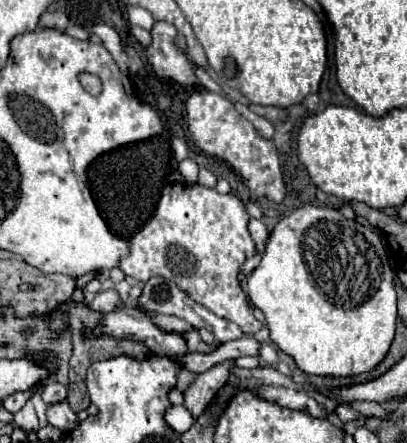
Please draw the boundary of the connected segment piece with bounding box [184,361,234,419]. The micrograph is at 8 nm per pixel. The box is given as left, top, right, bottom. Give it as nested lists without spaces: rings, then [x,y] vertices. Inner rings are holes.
[[[224,361],[206,373],[200,373],[196,381],[184,391],[184,407],[192,413],[194,419],[198,419],[204,409],[210,405],[214,395],[226,385],[230,373],[234,369],[234,361]]]

